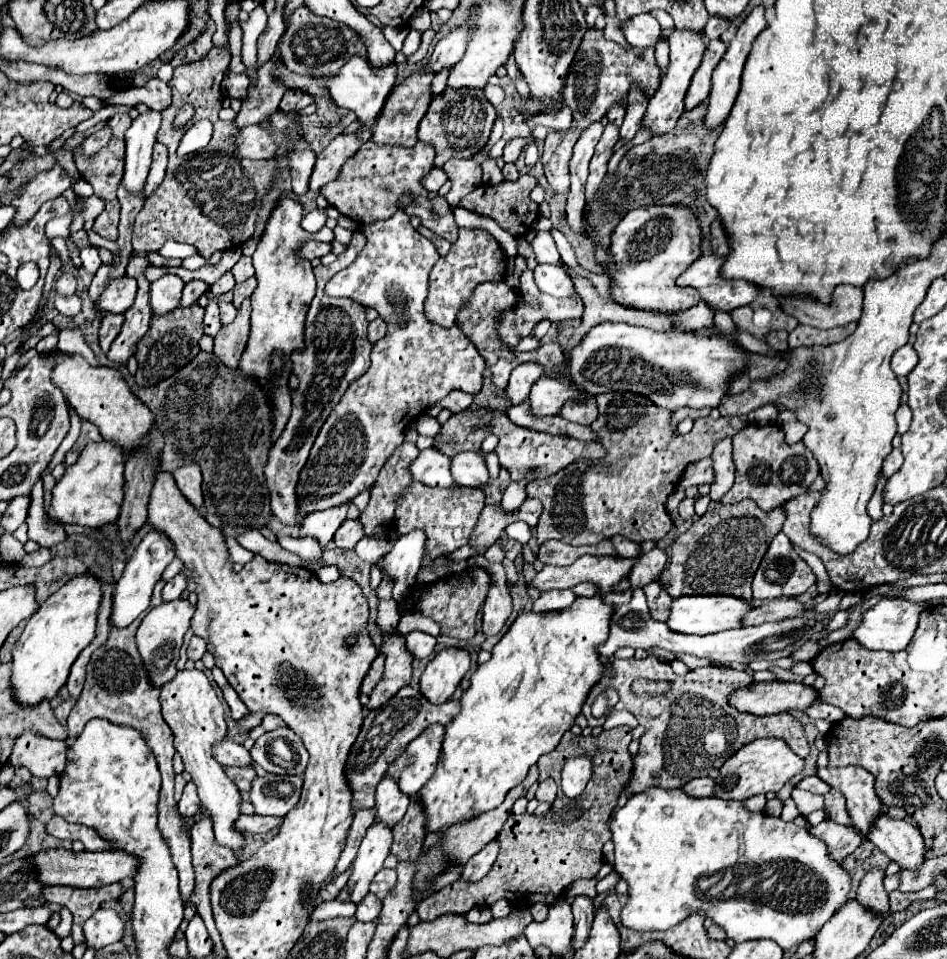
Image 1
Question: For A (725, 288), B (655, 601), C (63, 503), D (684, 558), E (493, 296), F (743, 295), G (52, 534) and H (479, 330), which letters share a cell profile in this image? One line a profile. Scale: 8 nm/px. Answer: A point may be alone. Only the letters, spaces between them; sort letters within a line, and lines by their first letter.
A F
B
C
D
E H
G

